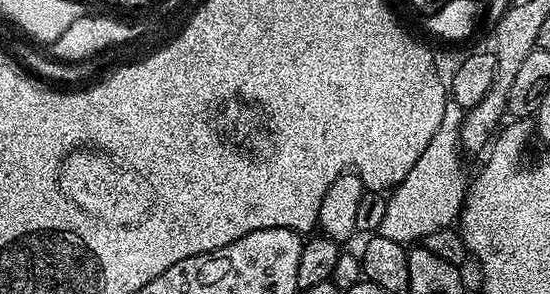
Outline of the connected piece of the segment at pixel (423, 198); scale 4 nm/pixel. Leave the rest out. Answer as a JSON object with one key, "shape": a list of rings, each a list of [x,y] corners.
{"shape":[[[448,102],[445,117],[433,141],[425,145],[425,153],[417,157],[417,165],[405,173],[405,177],[387,195],[385,218],[381,220],[378,234],[404,245],[415,245],[424,241],[431,233],[450,228],[463,210],[463,198],[467,196],[469,175],[463,172],[464,152],[459,146],[459,130],[465,114],[464,108]]]}

